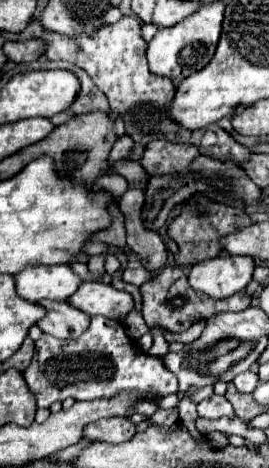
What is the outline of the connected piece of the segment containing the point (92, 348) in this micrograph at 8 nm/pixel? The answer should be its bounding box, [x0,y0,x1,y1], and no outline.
[23,317,177,407]

